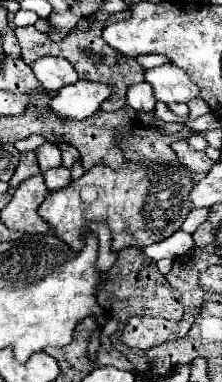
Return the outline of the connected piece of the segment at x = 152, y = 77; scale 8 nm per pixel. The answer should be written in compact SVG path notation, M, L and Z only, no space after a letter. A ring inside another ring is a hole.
M162 64L156 68L148 68L144 72L144 80L152 84L154 96L160 102L188 102L198 96L198 88L194 82L188 78L184 70L172 64Z

